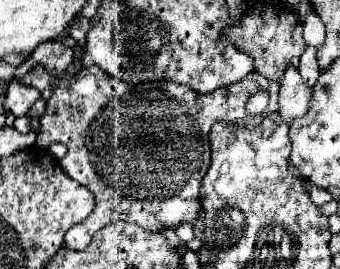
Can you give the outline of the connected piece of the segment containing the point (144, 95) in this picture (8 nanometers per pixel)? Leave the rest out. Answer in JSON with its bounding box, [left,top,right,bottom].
[38,68,278,250]

